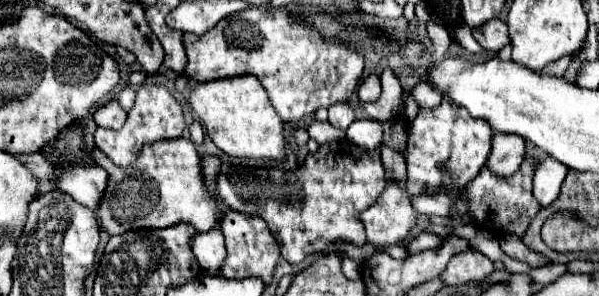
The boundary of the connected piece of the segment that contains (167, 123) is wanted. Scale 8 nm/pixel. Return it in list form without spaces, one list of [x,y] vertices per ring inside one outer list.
[[[142,84],[136,92],[136,104],[128,112],[128,120],[120,130],[96,130],[96,146],[116,164],[116,166],[130,166],[144,144],[164,140],[164,138],[178,138],[184,130],[184,116],[182,106],[174,100],[174,96],[168,92],[166,86],[160,84]]]

